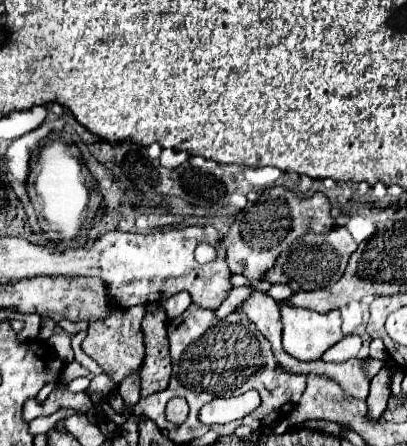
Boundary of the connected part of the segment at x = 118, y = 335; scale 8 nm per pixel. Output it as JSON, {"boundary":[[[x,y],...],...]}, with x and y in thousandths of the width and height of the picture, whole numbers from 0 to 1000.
{"boundary":[[[324,686],[324,691],[270,691],[270,704],[251,717],[231,717],[216,726],[216,749],[201,767],[206,794],[216,794],[226,807],[236,807],[256,834],[275,839],[275,848],[295,861],[305,843],[314,843],[349,807],[359,776],[354,776],[354,749],[349,749],[349,717],[359,709],[354,686]]]}

